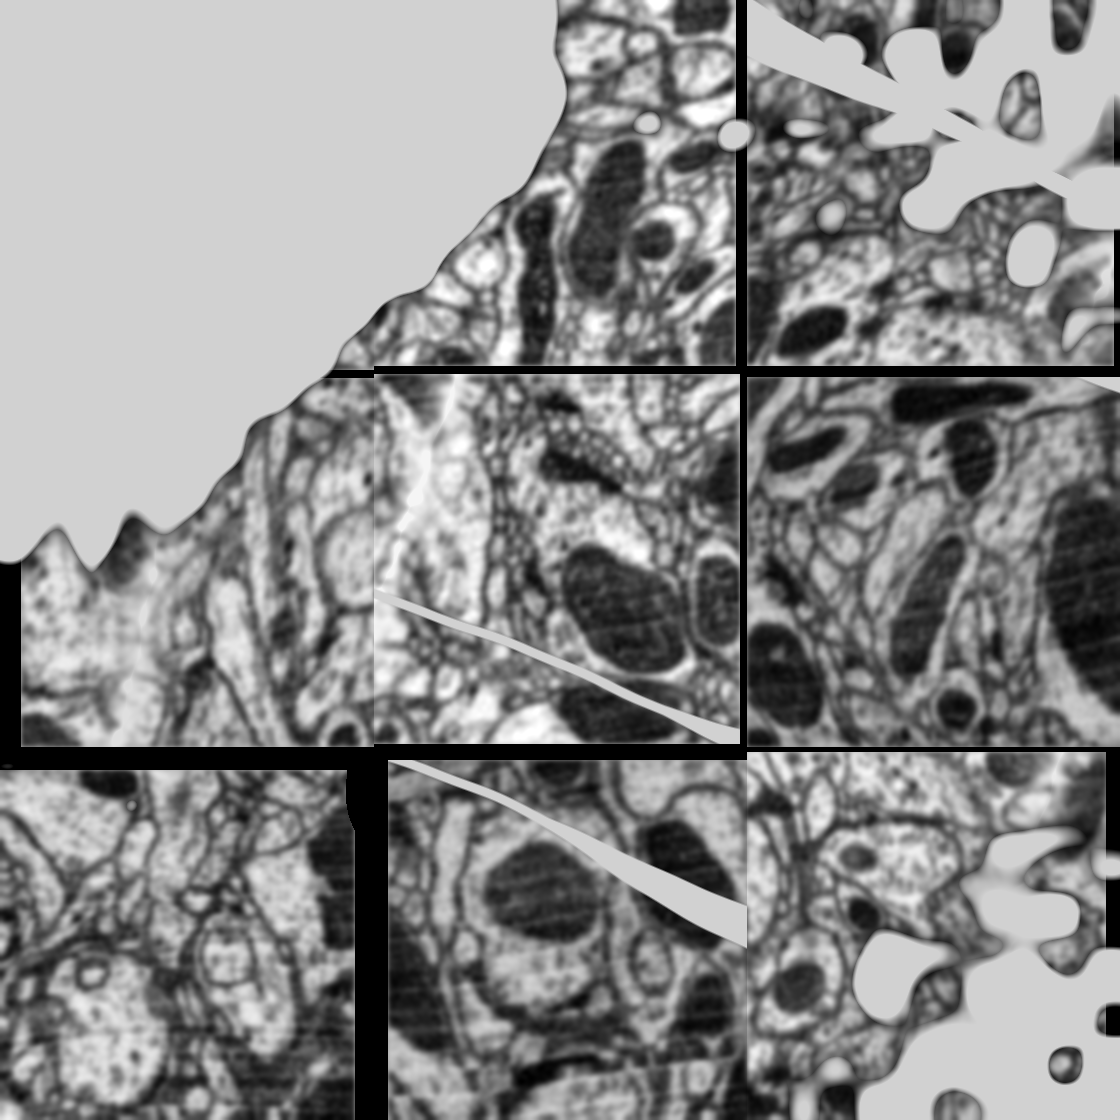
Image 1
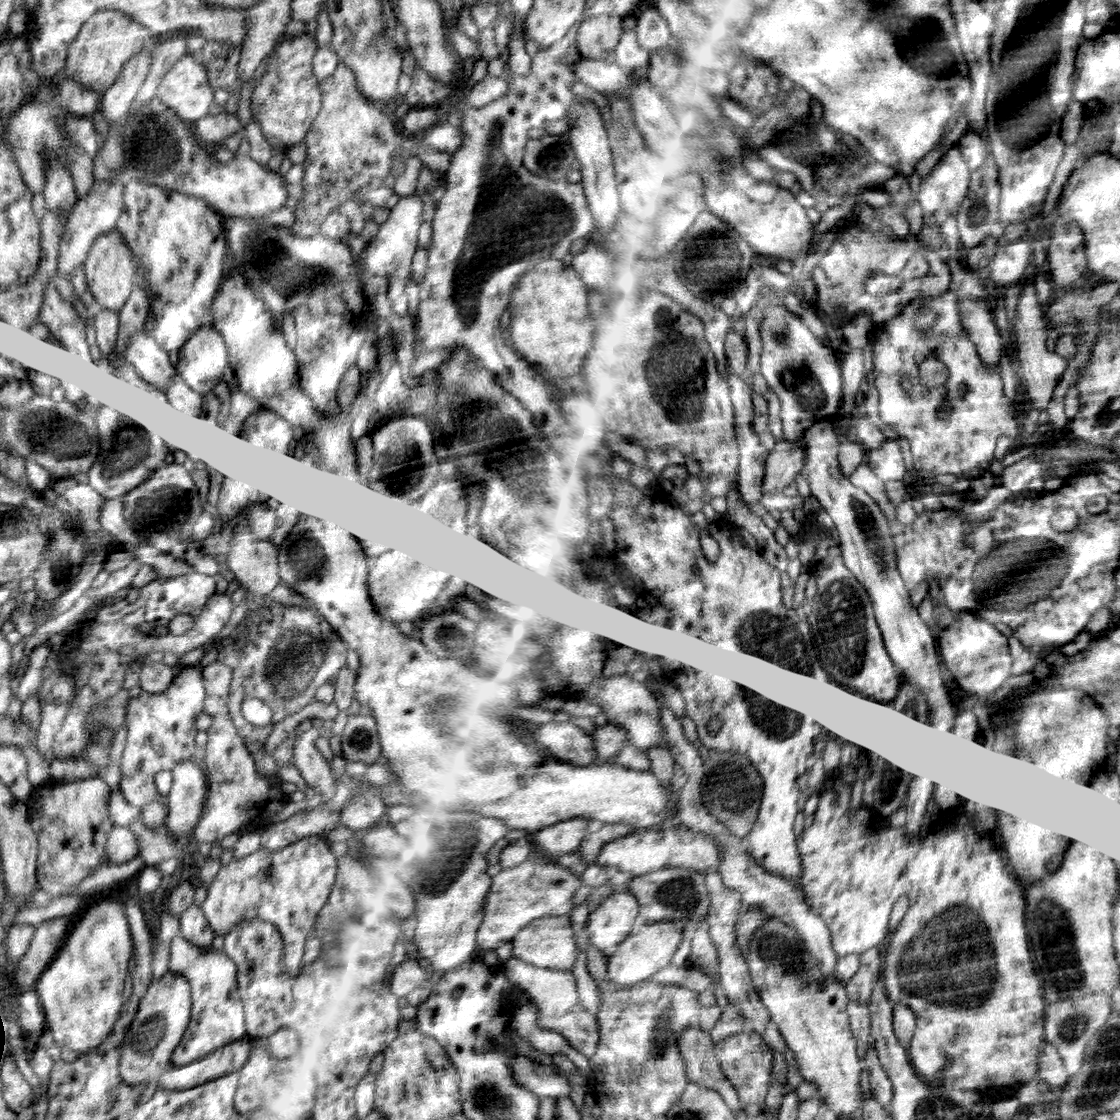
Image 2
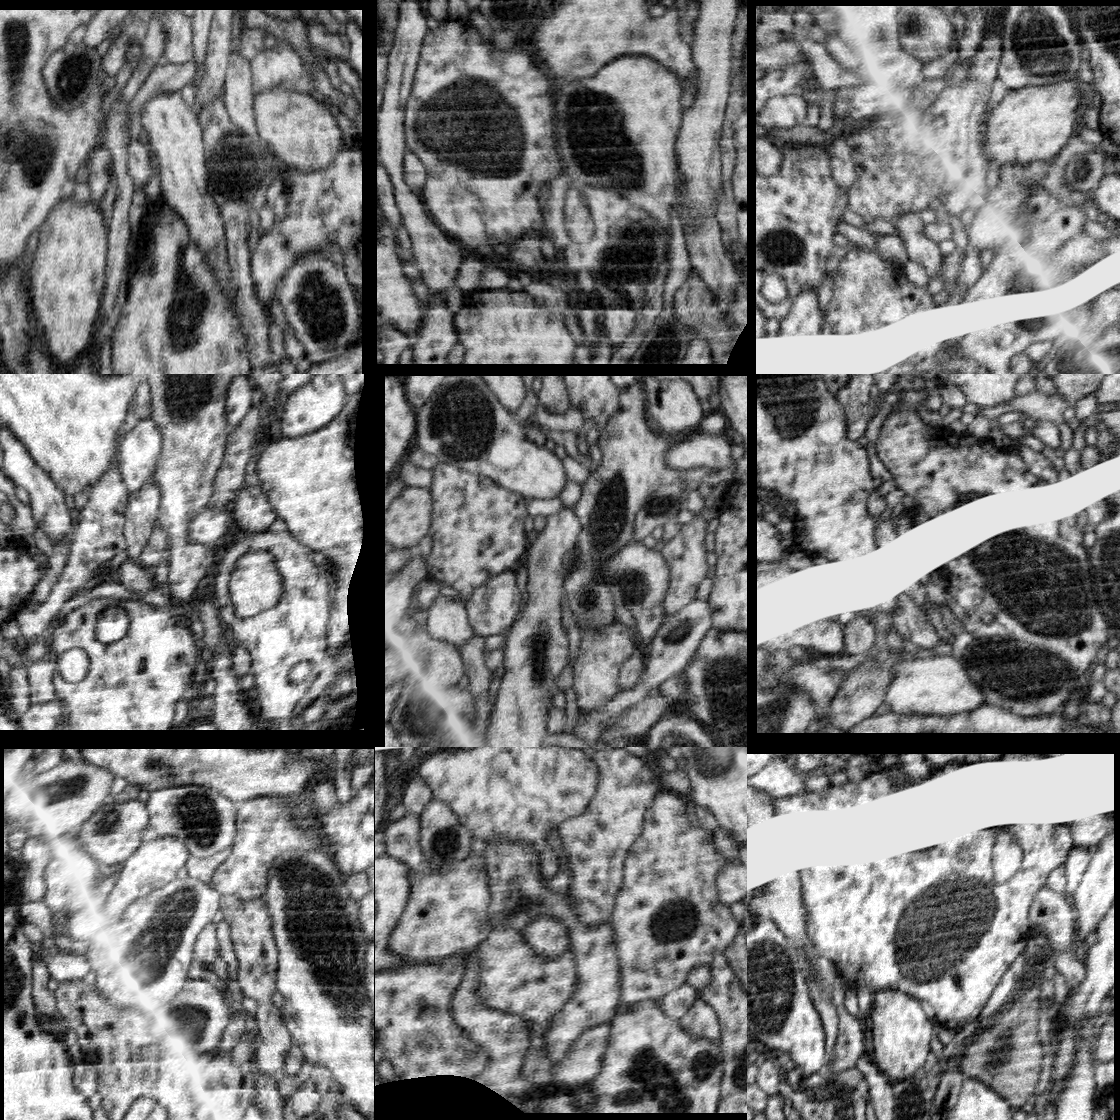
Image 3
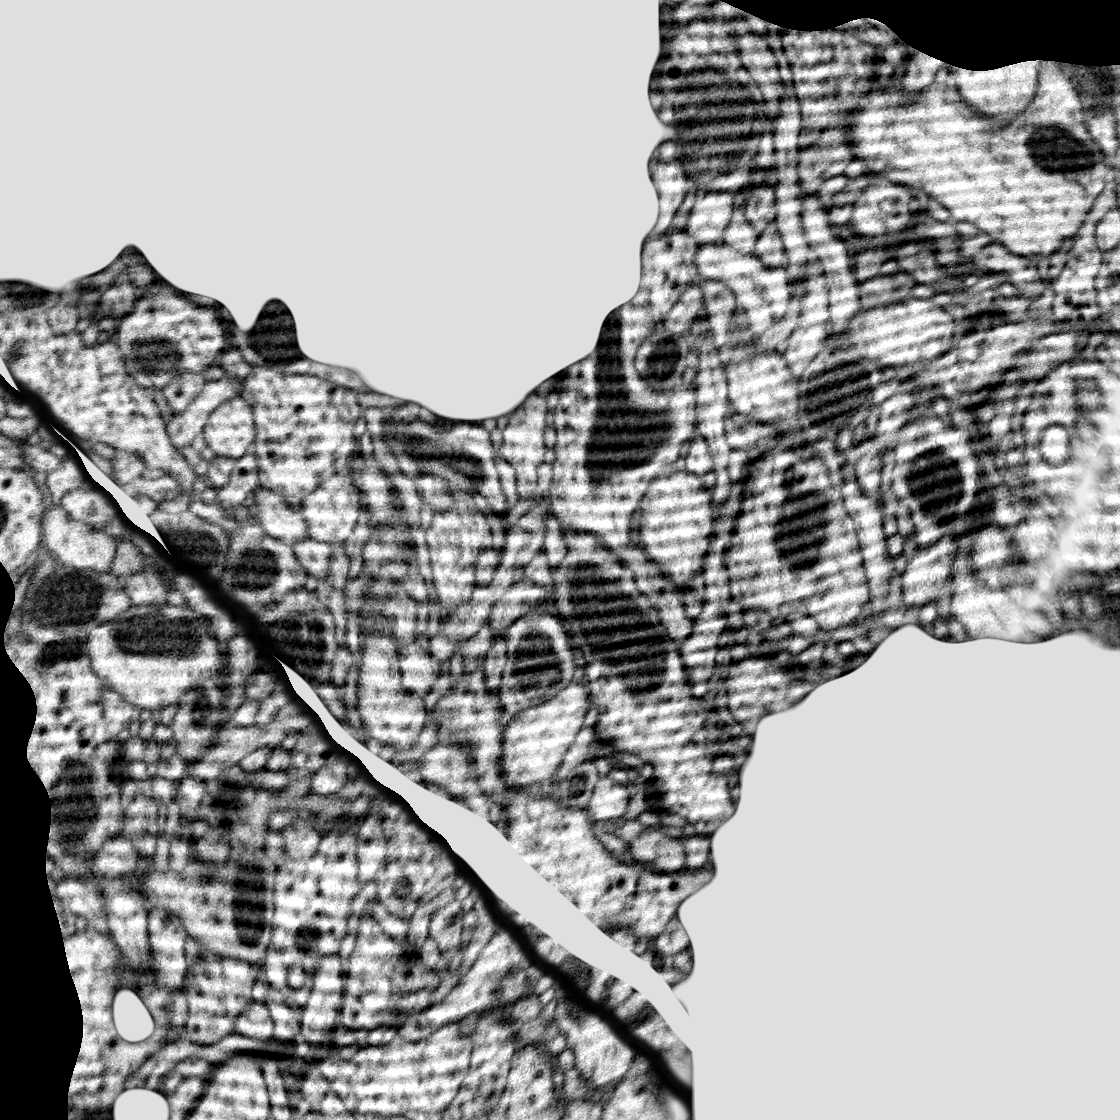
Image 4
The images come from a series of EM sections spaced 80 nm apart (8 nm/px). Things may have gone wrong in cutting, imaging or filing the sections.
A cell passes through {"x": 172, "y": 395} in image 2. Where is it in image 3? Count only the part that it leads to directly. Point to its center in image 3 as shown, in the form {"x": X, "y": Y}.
{"x": 471, "y": 651}

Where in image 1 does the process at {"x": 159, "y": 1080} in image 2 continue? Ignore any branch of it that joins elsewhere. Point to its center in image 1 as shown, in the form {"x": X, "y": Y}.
{"x": 810, "y": 971}

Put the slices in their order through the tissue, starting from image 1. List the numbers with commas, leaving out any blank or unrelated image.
1, 3, 4, 2

